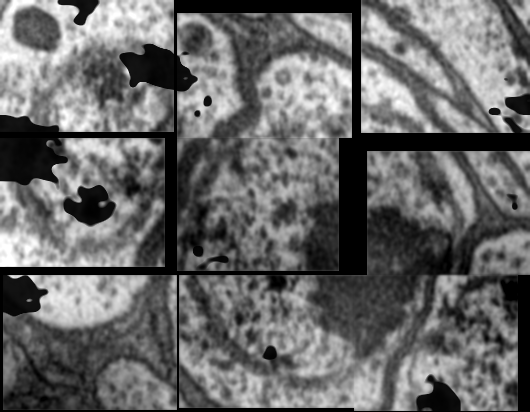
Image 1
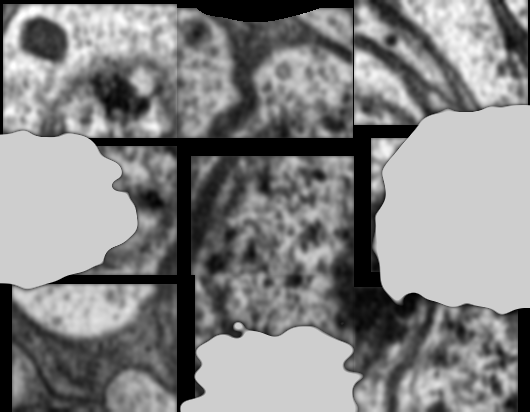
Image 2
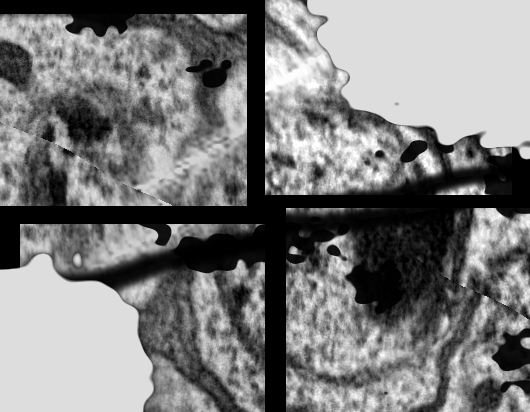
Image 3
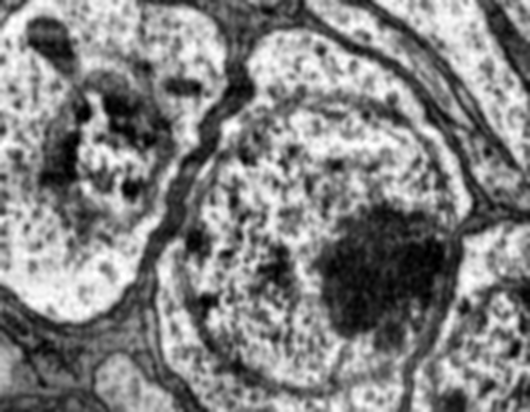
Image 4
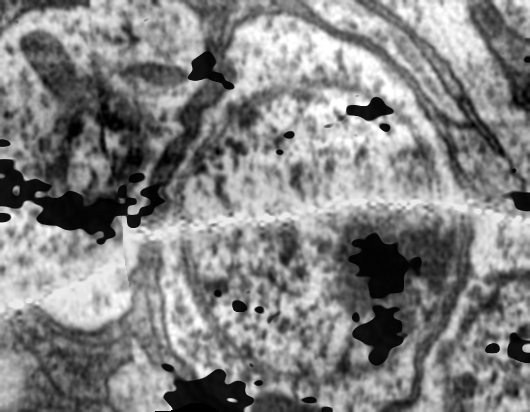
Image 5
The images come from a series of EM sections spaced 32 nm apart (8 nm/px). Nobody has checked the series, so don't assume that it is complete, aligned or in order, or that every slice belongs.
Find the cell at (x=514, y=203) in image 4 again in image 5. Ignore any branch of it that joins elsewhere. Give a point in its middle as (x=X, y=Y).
(x=490, y=173)

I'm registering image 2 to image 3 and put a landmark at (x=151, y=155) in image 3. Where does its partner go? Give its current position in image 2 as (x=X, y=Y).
(x=183, y=130)

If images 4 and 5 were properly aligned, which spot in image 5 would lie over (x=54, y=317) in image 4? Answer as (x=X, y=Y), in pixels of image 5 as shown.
(x=68, y=327)

